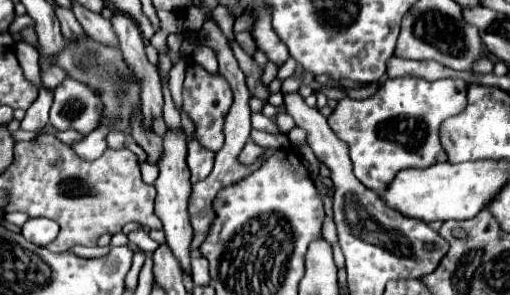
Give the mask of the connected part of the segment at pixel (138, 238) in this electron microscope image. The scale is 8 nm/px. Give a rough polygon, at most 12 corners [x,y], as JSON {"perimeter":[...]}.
{"perimeter":[[145,229],[131,231],[129,241],[145,253],[159,247]]}

